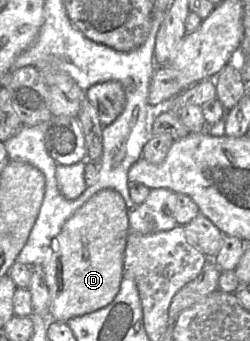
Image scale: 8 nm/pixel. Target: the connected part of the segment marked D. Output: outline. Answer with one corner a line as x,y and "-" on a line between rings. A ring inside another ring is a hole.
102,189
82,205
55,237
52,254
42,268
50,294
49,318
67,322
110,304
120,290
124,253
130,233
124,198
113,189

